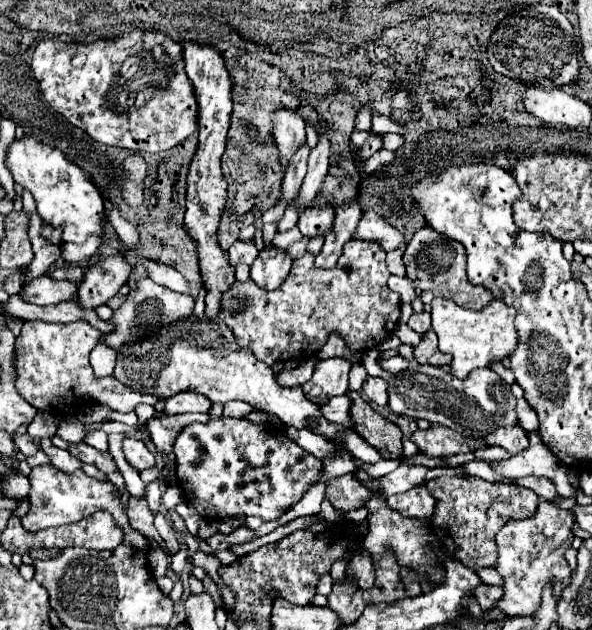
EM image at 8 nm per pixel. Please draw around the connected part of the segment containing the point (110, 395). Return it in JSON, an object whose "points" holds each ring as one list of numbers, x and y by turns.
{"points":[[26,321,18,339,16,339,16,391,36,409,46,411,62,411,58,405,58,397,62,397,68,405,76,405,82,401,82,395,88,393,94,403,106,403,114,411,134,411,136,405,156,405,158,397,134,393,124,383,114,377,96,379,92,375,92,367,88,361,90,351,102,339,100,331,96,331,86,321,74,323,46,323,46,321]]}

